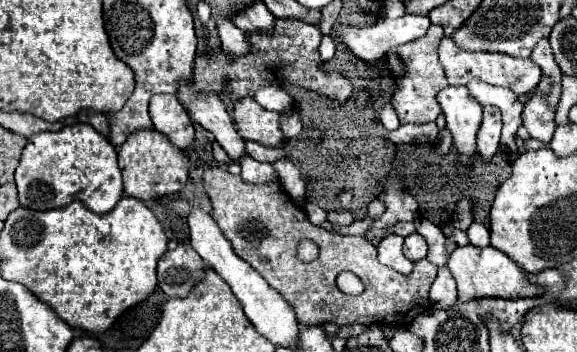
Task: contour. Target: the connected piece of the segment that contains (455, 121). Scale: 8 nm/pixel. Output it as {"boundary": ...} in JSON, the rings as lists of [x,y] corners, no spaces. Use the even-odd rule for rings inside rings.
{"boundary":[[[448,85],[436,95],[442,113],[446,115],[446,129],[454,137],[454,147],[458,149],[464,165],[468,165],[470,155],[476,151],[476,131],[482,119],[482,107],[468,97],[466,87]]]}

